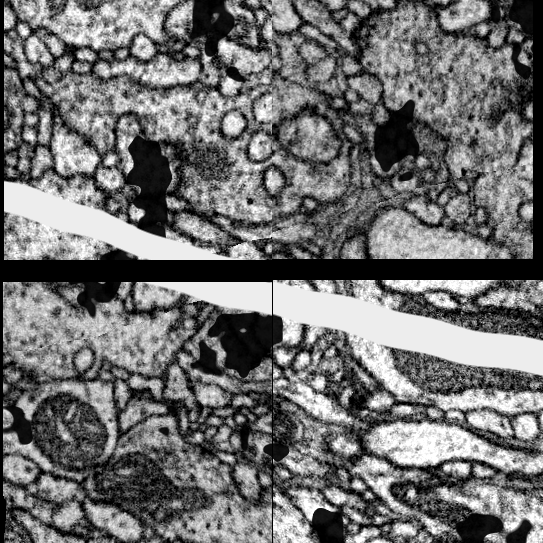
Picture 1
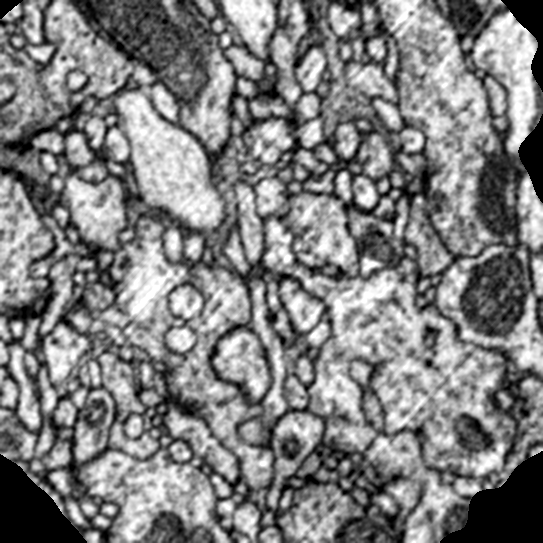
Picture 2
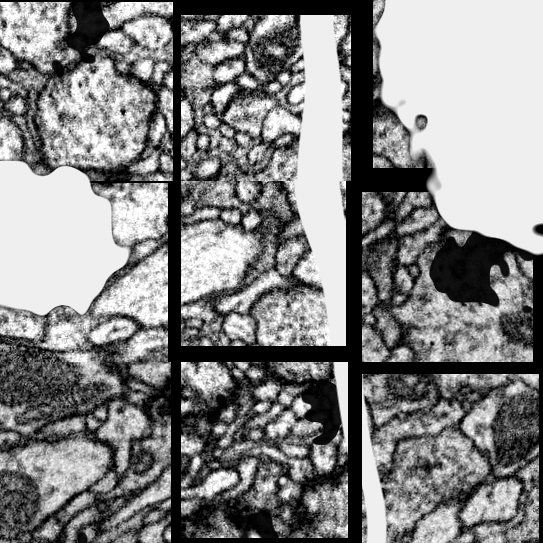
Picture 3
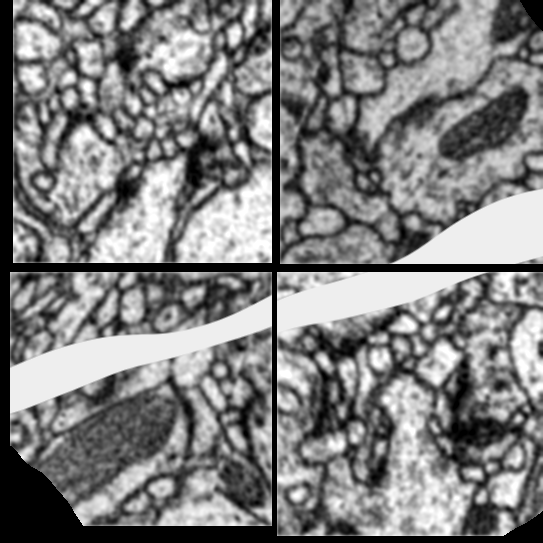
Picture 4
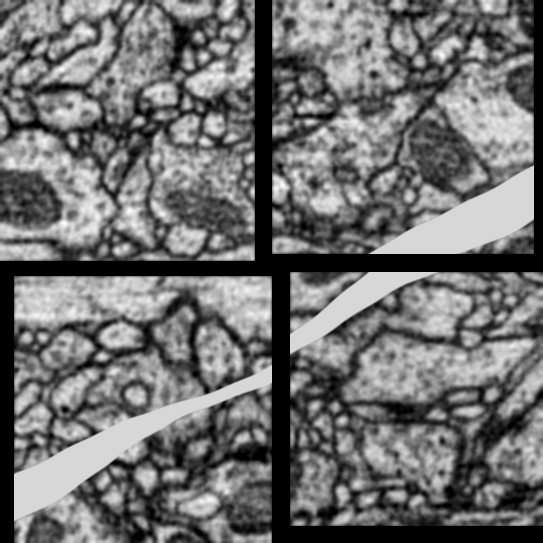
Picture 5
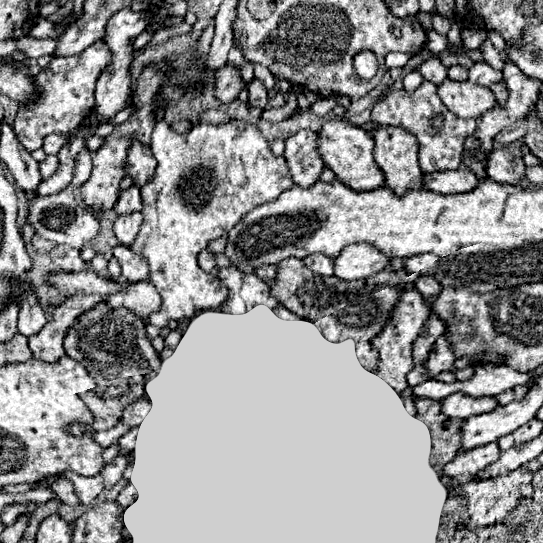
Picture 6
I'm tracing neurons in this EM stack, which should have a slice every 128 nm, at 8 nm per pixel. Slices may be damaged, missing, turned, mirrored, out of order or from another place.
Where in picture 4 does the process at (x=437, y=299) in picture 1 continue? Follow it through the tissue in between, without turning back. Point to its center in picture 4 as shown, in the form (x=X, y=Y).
(x=191, y=297)

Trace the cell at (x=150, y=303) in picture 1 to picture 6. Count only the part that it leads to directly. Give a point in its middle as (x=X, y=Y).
(x=359, y=262)

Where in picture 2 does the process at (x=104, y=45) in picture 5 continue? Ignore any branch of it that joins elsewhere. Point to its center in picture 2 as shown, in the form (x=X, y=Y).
(x=507, y=47)

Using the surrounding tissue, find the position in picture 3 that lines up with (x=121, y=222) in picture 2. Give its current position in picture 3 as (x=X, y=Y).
(x=151, y=222)

